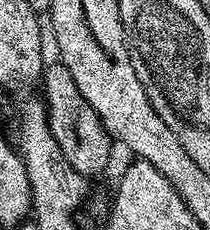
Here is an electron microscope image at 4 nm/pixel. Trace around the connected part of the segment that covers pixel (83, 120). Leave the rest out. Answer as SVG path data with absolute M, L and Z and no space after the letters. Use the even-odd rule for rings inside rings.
M62 61L54 62L48 62L44 66L41 76L41 88L43 87L41 99L47 109L49 129L57 145L61 145L61 153L65 153L65 161L69 161L72 169L84 177L99 175L106 169L107 162L111 159L113 141L105 125L101 125L101 117L97 117L93 105L89 105L89 101L81 97L81 89L77 89L77 81L73 81L73 73L65 69Z

